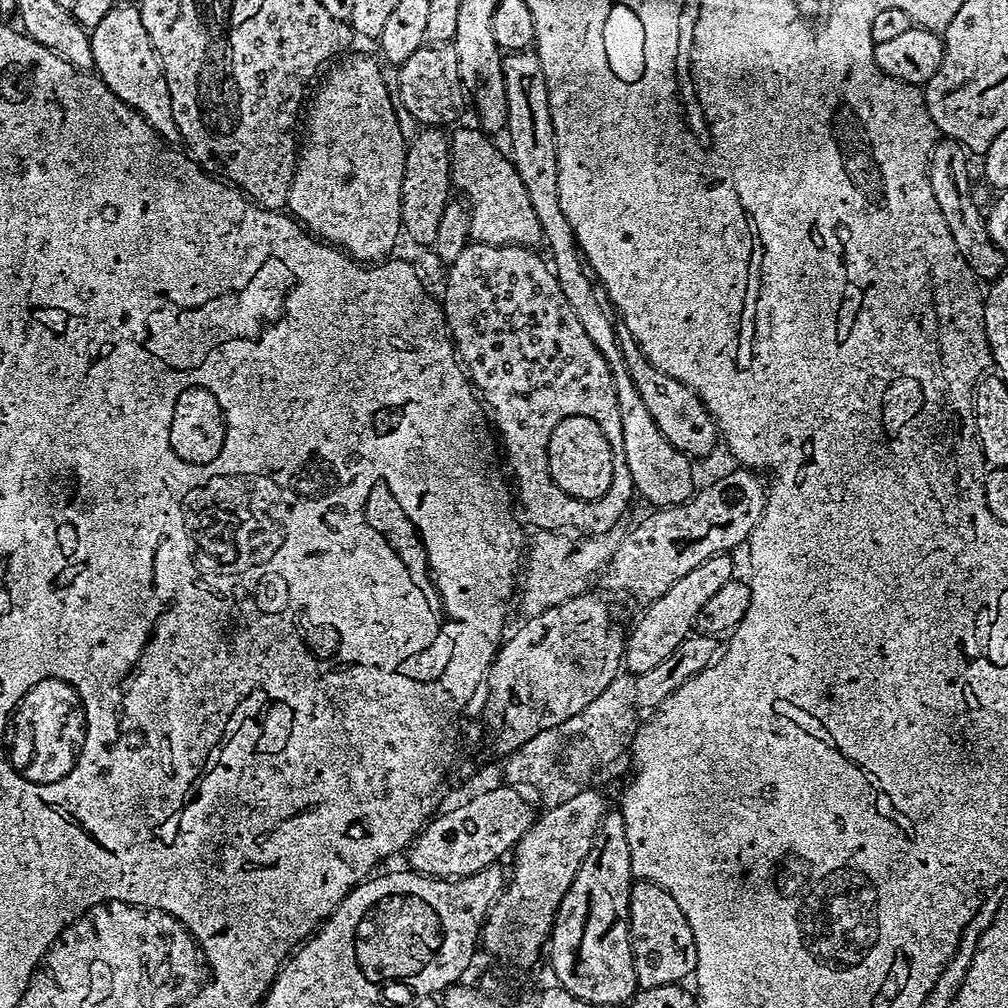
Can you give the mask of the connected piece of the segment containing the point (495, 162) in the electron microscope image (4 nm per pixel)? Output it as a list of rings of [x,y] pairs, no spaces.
[[[476,126],[460,127],[451,129],[448,153],[452,187],[457,193],[460,191],[470,205],[469,237],[477,244],[490,246],[532,248],[536,243],[539,245],[542,237],[538,214],[534,214],[534,206],[530,206],[530,197],[511,159],[492,145],[493,137],[489,133]]]

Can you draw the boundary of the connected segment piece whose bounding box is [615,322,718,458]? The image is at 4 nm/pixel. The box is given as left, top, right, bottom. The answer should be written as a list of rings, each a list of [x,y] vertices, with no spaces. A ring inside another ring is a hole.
[[[623,322],[617,323],[615,327],[620,359],[624,361],[624,366],[642,398],[642,403],[650,412],[650,418],[654,418],[660,433],[668,439],[670,446],[674,446],[689,458],[710,455],[712,447],[718,444],[718,433],[700,397],[689,388],[685,388],[684,385],[658,371],[644,357],[638,342],[634,342],[630,330]]]

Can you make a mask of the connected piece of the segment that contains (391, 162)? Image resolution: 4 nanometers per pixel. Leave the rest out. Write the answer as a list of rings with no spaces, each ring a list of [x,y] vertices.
[[[351,56],[344,58],[349,60],[341,59],[335,65],[337,68],[325,78],[324,85],[307,105],[308,133],[302,136],[286,208],[311,235],[323,243],[348,253],[357,262],[380,262],[389,255],[387,252],[395,246],[396,239],[402,236],[400,195],[406,136],[404,140],[400,120],[396,117],[397,105],[393,93],[392,96],[388,93],[388,84],[379,66],[368,56]]]

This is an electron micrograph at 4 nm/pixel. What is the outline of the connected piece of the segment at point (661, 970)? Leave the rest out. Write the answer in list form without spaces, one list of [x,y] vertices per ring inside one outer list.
[[[636,880],[628,899],[628,931],[632,933],[634,974],[641,989],[687,981],[695,973],[698,950],[686,914],[678,902],[649,880]]]

